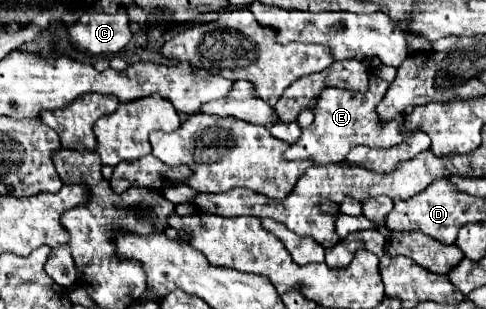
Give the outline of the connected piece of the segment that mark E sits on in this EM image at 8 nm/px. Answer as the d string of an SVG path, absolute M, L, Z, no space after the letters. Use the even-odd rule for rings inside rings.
M379 65L371 69L369 73L369 87L367 93L353 93L345 89L327 87L321 91L321 95L315 101L315 121L303 129L299 141L291 145L285 151L287 159L313 159L317 165L329 165L329 163L341 163L347 153L357 145L369 145L369 147L391 147L405 141L415 131L403 131L405 113L397 115L393 121L379 121L377 105L383 99L386 85L393 81L393 67Z

